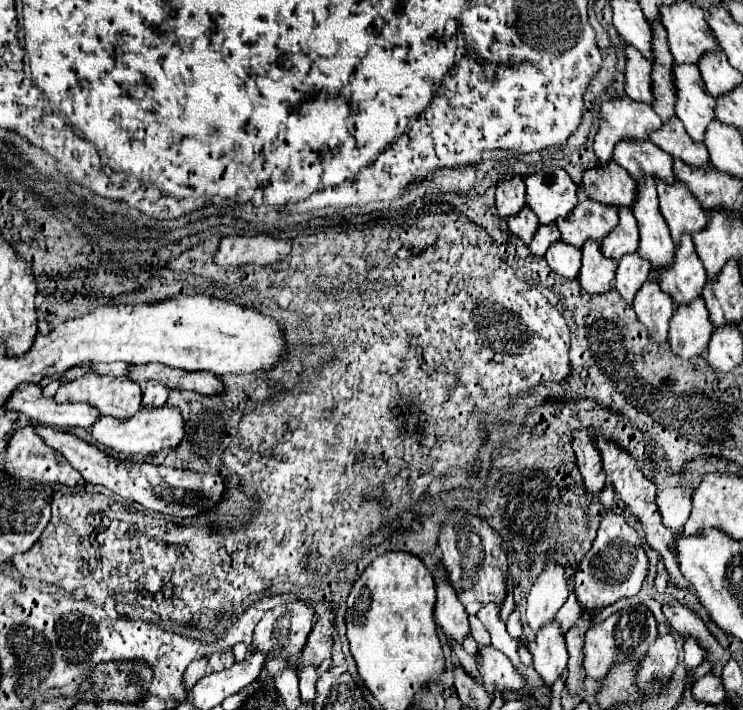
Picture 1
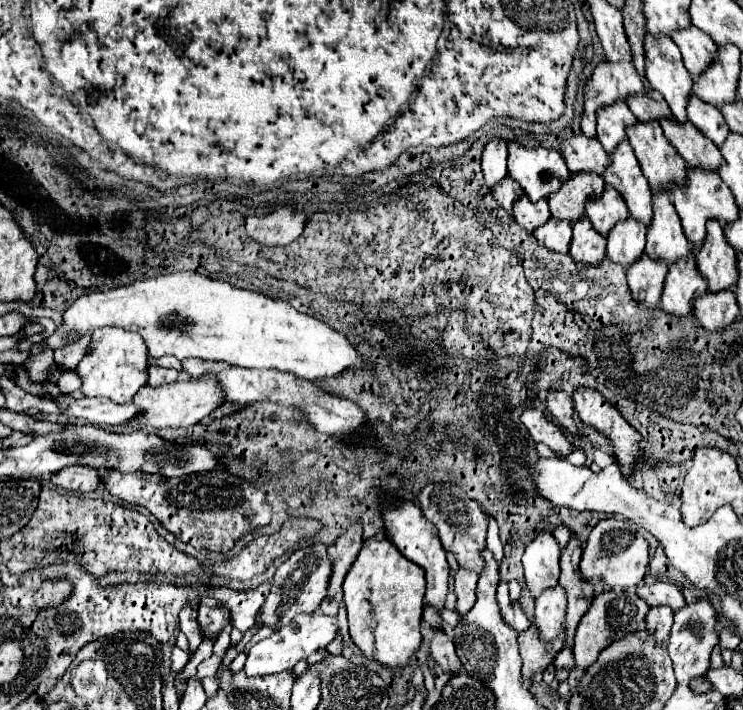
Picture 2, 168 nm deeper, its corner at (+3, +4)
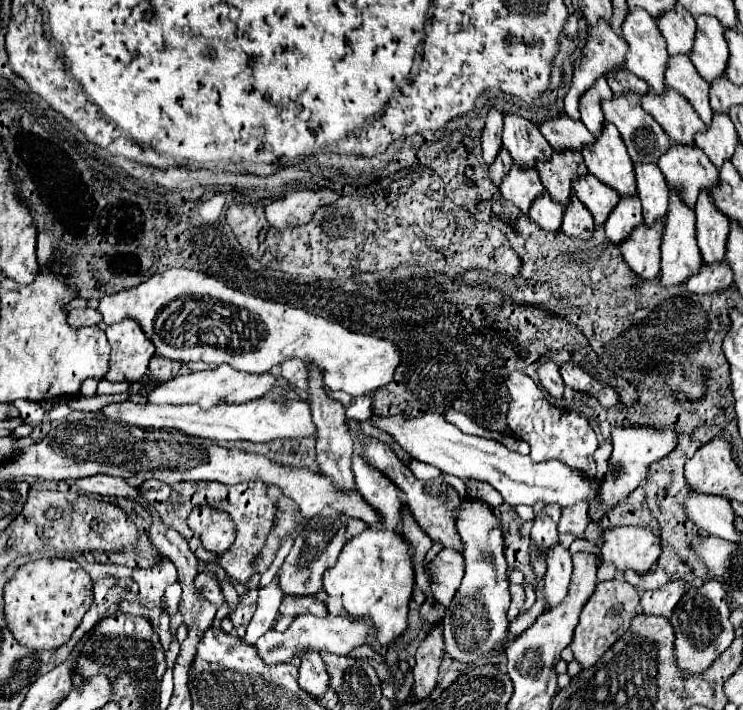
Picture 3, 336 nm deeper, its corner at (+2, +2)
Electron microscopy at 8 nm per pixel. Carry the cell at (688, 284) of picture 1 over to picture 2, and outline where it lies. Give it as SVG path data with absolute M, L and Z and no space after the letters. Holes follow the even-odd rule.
M665 189L653 191L653 219L647 227L645 253L649 257L663 257L669 265L689 253L691 245L683 233L679 215Z

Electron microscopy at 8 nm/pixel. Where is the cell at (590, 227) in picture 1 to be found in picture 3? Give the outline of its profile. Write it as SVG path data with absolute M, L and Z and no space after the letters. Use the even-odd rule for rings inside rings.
M554 151L548 163L536 163L536 171L546 193L562 207L568 207L568 199L572 199L572 177L588 175L584 157L574 151Z

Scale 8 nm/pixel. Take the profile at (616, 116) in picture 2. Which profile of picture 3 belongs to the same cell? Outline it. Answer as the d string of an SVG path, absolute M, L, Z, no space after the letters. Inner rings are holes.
M598 79L592 89L588 89L580 99L580 115L582 123L592 131L594 137L600 137L604 131L604 113L602 113L602 101L612 99L612 91L604 79Z

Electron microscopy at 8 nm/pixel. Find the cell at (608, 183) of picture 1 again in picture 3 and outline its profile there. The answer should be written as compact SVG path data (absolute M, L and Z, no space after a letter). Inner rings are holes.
M568 115L542 121L540 131L556 151L582 151L596 143L596 137L584 127L584 123L574 121Z

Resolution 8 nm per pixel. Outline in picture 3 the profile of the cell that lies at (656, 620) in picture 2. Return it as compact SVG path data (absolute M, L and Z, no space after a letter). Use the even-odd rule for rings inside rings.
M672 579L668 585L664 585L658 591L646 591L640 597L642 611L648 615L660 615L660 617L670 617L676 603L682 599L684 593L684 581Z

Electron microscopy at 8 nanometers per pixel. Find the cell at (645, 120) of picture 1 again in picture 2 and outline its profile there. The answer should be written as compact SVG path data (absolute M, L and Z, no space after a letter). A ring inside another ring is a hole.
M601 61L597 63L591 79L583 89L583 115L581 131L585 137L595 137L595 109L611 105L615 99L625 99L629 95L641 93L643 81L633 65L633 61Z

